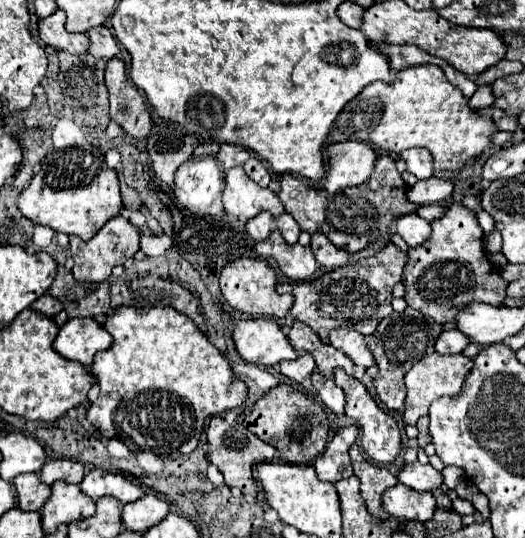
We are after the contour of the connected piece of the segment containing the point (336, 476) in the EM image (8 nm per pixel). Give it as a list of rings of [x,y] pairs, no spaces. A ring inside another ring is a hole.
[[[355,425],[339,429],[333,439],[327,443],[323,455],[315,459],[315,471],[321,477],[321,481],[339,481],[353,475],[353,467],[349,461],[349,447],[355,443],[359,435],[359,429]]]

